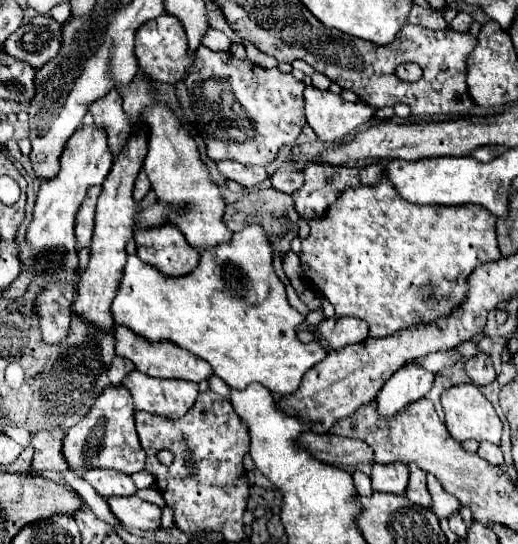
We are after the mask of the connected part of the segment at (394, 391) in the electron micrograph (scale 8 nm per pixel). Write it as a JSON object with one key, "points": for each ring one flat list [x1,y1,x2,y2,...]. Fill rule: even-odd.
{"points":[[415,364,403,366,379,390,377,394,379,414,383,416,397,414,399,410,403,410,403,406,423,398,431,390,433,380,435,380,435,374,421,366,415,366]]}

